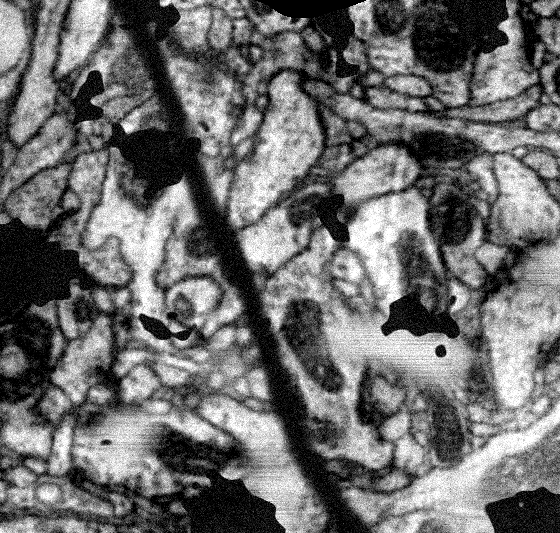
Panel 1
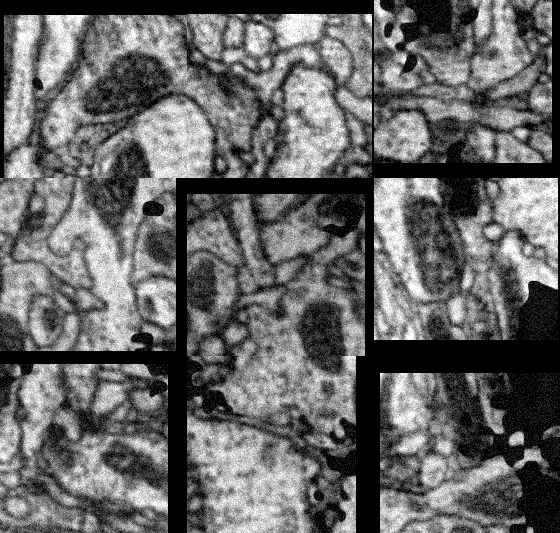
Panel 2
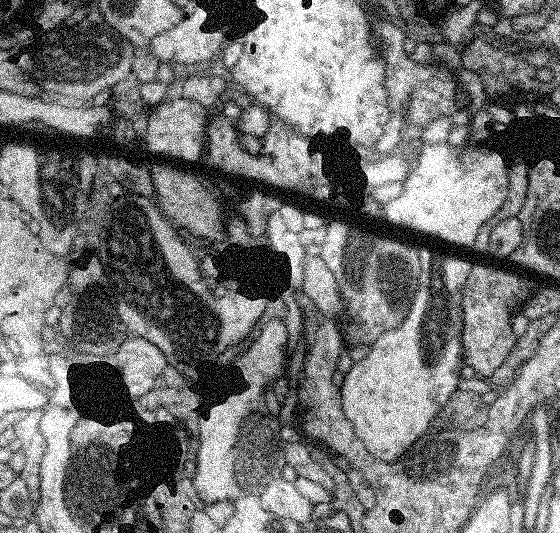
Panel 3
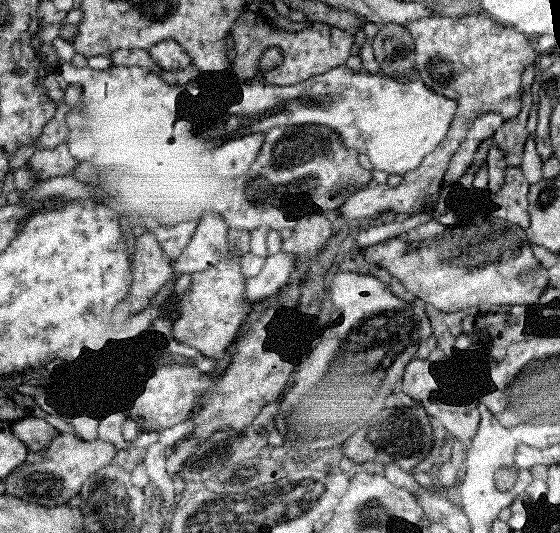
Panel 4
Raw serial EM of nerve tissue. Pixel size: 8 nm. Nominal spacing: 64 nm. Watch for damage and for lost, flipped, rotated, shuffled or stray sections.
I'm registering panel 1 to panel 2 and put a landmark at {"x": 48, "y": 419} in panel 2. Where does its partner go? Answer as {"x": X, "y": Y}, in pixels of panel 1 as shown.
{"x": 83, "y": 403}

